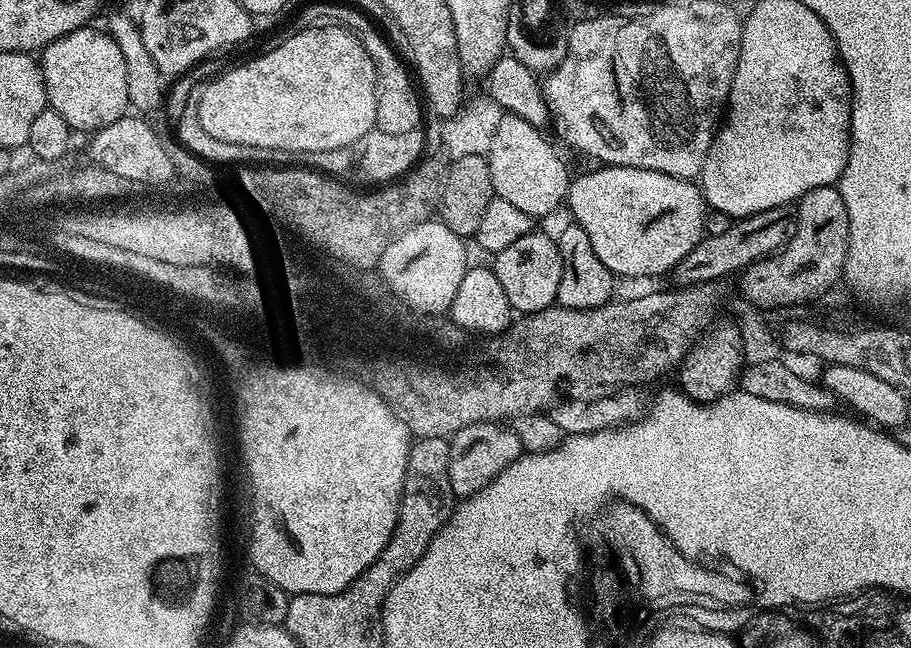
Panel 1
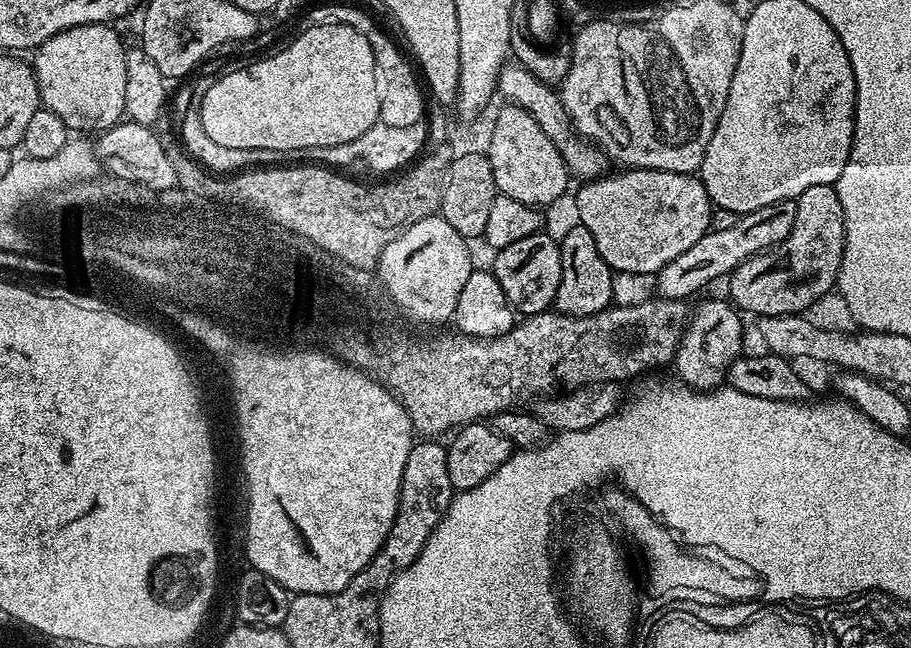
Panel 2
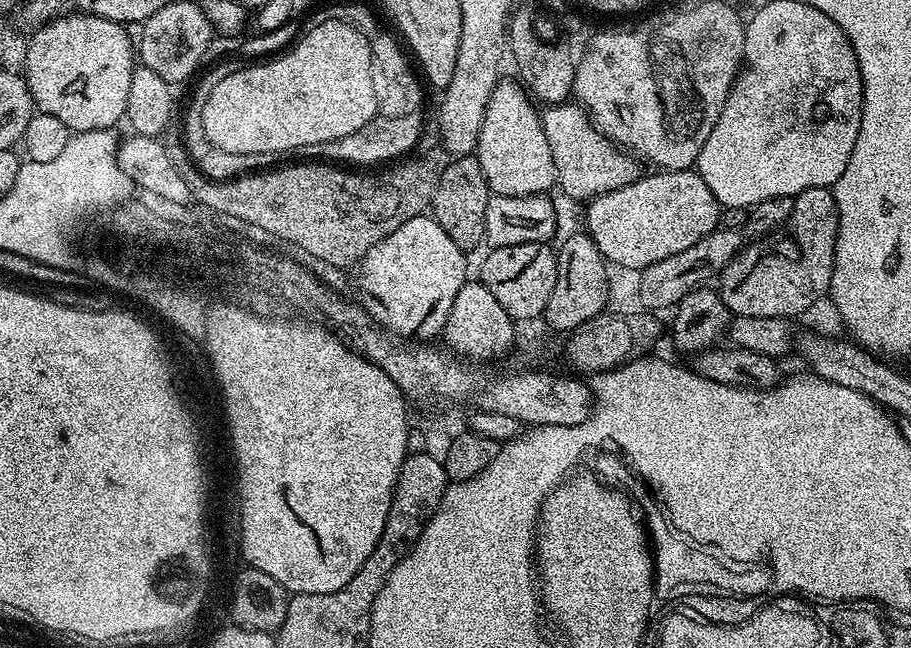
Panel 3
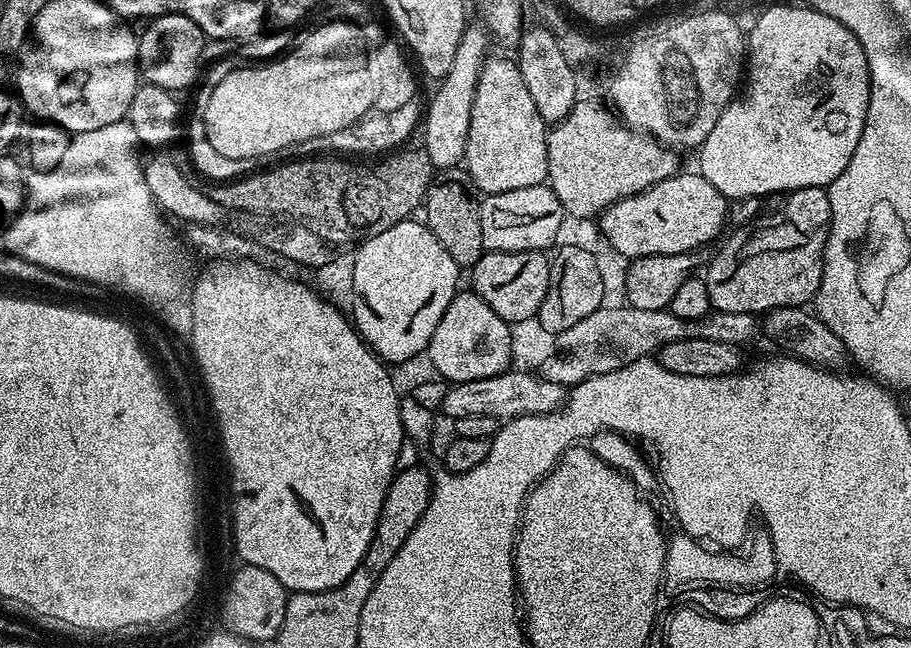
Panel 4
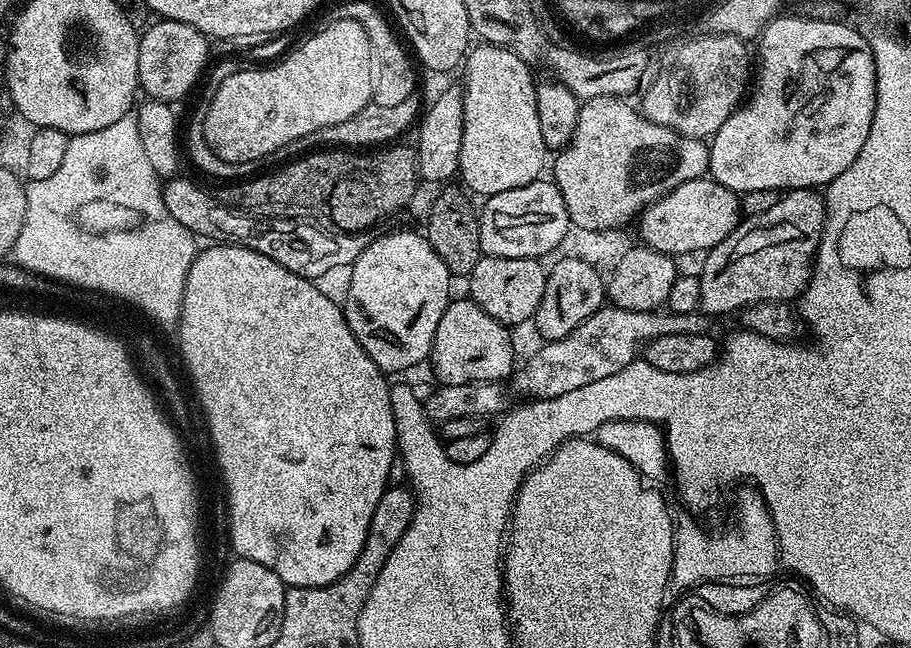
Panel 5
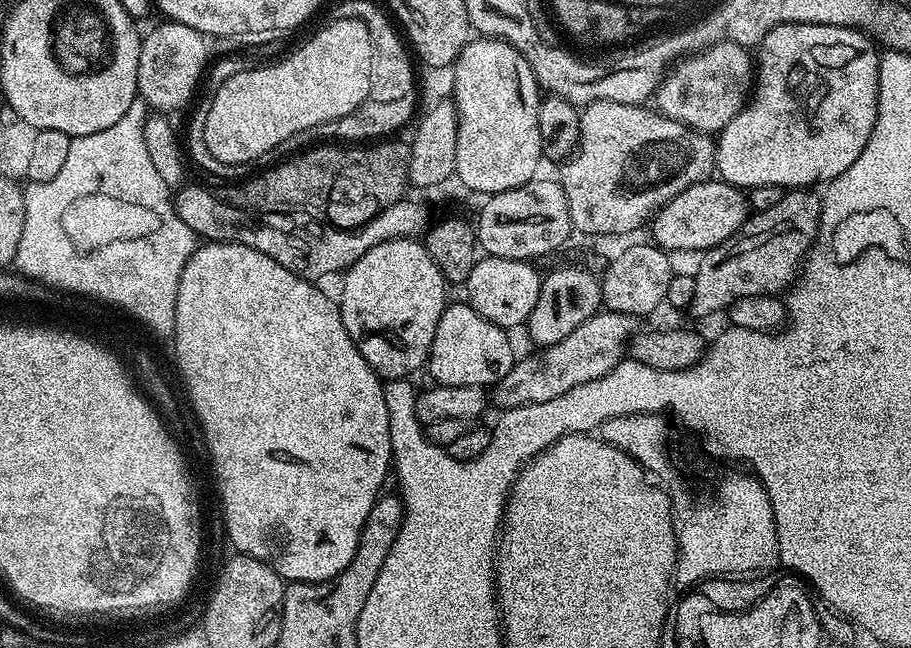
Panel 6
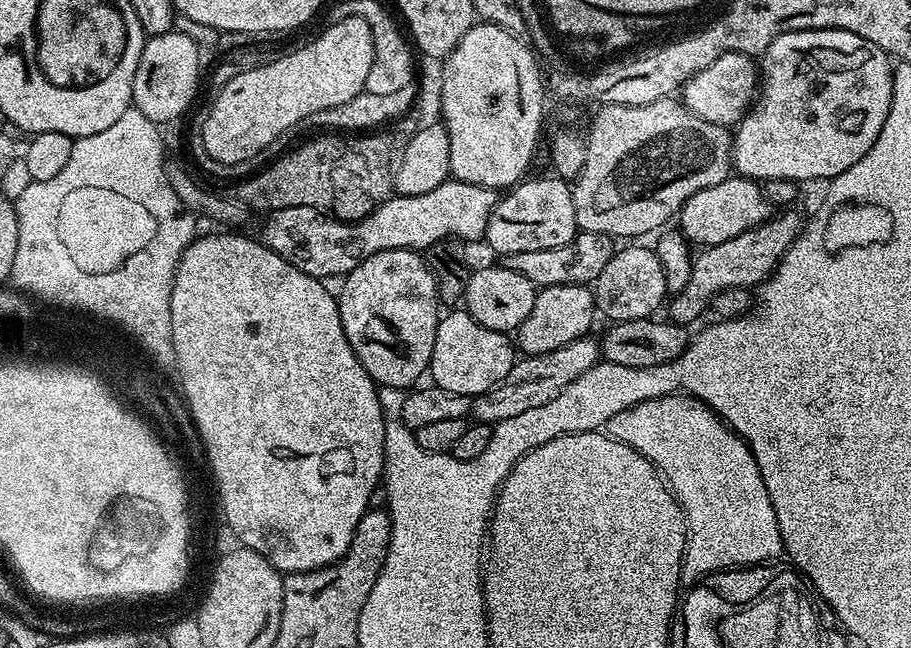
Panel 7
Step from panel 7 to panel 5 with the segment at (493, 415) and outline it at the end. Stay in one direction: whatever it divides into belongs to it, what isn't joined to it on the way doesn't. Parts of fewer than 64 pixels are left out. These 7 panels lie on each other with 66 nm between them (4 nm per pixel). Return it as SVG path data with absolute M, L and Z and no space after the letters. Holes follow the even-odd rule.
M605 306L586 318L582 326L570 330L566 338L541 343L536 356L515 369L510 384L524 395L521 397L549 400L558 394L567 394L569 390L579 390L589 382L598 382L598 378L618 374L618 370L641 355L649 340L662 338L664 334L709 334L711 324L714 324L713 317L699 310L677 316L667 310L635 312Z

